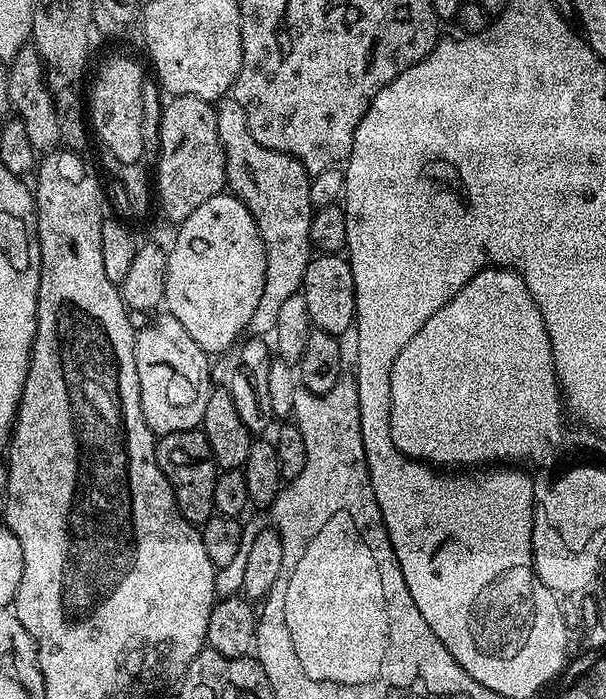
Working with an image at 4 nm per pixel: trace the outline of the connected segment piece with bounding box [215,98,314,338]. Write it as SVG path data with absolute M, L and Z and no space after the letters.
M235 98L219 101L215 110L216 133L224 152L227 191L241 200L246 210L250 210L264 243L266 280L262 286L262 299L258 302L258 310L254 310L250 325L257 337L264 338L275 333L283 304L303 289L306 266L314 255L310 238L313 217L310 174L294 156L270 150L252 137L246 114Z

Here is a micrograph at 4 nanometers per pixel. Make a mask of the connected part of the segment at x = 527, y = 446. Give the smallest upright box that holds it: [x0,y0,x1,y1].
[390,268,556,469]

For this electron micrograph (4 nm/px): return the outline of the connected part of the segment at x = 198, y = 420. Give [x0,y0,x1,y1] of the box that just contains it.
[134,314,214,434]

